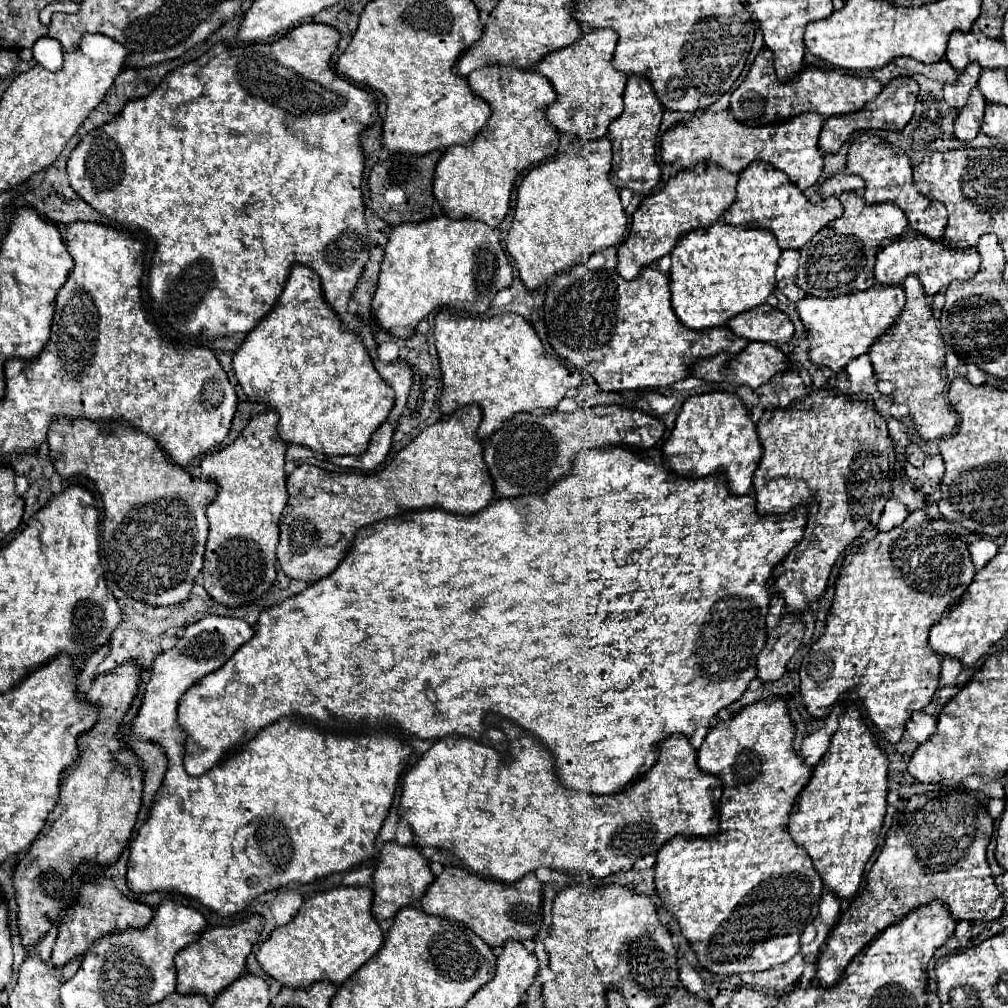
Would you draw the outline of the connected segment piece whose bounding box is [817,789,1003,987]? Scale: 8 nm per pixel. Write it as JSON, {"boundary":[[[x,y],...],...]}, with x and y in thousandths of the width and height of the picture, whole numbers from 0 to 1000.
{"boundary":[[[928,783],[900,793],[880,824],[878,838],[866,856],[858,882],[842,896],[826,918],[818,941],[811,953],[814,977],[828,977],[842,953],[862,938],[876,922],[894,914],[904,902],[922,894],[936,894],[947,914],[987,914],[995,908],[995,890],[979,858],[979,838],[985,828],[985,813],[969,787],[934,787],[957,783]]]}

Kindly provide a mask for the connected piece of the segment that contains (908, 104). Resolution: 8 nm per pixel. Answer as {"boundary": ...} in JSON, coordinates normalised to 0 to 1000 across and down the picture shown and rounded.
{"boundary":[[[890,76],[880,82],[876,92],[858,104],[862,106],[862,128],[894,130],[906,116],[910,90],[906,76]]]}

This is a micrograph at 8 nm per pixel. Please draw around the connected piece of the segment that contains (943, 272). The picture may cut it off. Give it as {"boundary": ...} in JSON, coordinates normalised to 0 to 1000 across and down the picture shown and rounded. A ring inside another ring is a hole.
{"boundary":[[[900,227],[896,233],[888,237],[878,237],[872,243],[870,249],[870,261],[868,261],[868,277],[874,283],[884,283],[884,281],[894,281],[900,273],[910,273],[918,285],[920,293],[928,293],[932,289],[938,289],[939,283],[947,277],[957,279],[965,275],[971,267],[973,255],[969,247],[939,247],[936,239],[928,239],[922,235],[912,233],[906,227]]]}

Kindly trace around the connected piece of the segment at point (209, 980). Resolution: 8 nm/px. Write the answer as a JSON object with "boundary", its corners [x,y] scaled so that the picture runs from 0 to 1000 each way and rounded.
{"boundary":[[[247,908],[233,918],[215,918],[199,926],[193,936],[188,936],[174,947],[176,959],[176,985],[199,985],[213,991],[227,975],[243,965],[243,951],[261,924],[261,910]]]}

